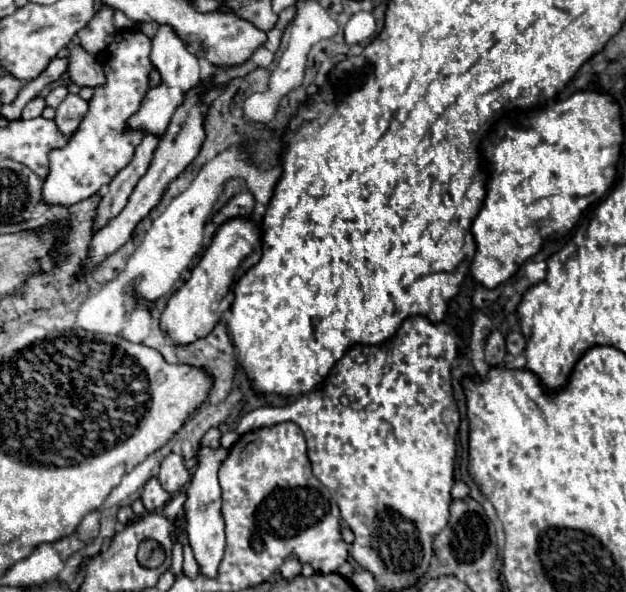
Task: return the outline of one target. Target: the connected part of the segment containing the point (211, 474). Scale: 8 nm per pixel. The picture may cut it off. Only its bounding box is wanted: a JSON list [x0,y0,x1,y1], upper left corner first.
[185,448,227,576]

